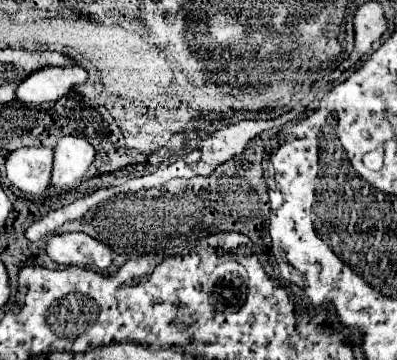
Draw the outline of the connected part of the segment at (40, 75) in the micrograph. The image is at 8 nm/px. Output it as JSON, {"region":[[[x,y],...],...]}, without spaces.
{"region":[[[44,67],[32,73],[16,89],[18,101],[42,105],[58,101],[62,95],[72,93],[78,85],[88,81],[88,71],[82,67]]]}

